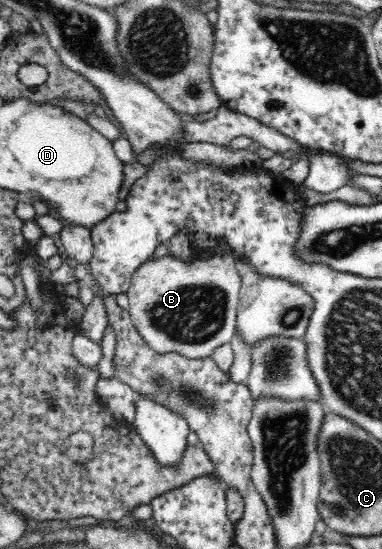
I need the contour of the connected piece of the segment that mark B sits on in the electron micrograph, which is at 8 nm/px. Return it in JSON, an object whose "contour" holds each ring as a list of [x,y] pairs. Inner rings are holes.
{"contour":[[[216,252],[207,263],[197,263],[194,261],[186,262],[176,257],[173,254],[164,256],[150,256],[136,268],[136,272],[132,275],[131,286],[129,287],[127,296],[129,299],[129,313],[133,320],[133,325],[138,329],[138,332],[144,337],[144,340],[156,351],[162,354],[168,352],[176,352],[186,358],[206,358],[211,351],[222,344],[231,342],[237,328],[237,308],[239,305],[239,295],[241,290],[241,280],[238,270],[235,267],[235,257],[230,252]]]}

